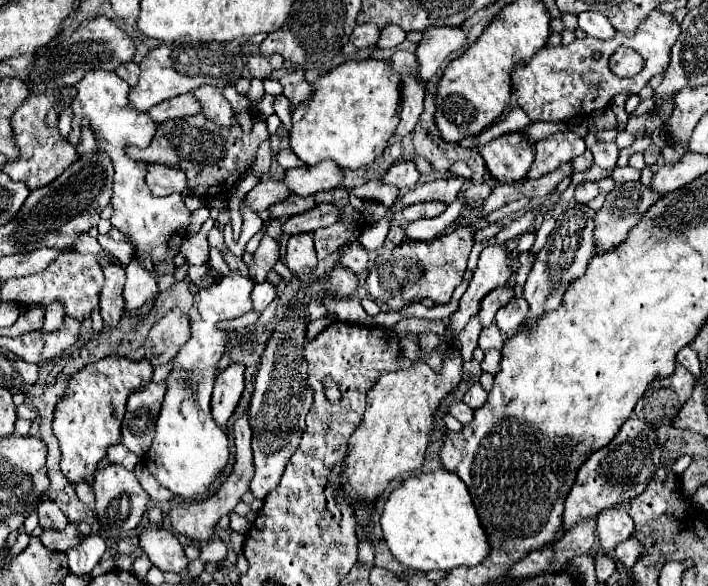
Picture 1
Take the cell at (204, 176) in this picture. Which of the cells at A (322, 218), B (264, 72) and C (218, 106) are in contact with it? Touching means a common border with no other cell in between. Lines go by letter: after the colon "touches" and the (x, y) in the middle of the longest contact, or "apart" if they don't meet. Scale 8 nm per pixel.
A: apart
B: apart
C: touches (217, 123)

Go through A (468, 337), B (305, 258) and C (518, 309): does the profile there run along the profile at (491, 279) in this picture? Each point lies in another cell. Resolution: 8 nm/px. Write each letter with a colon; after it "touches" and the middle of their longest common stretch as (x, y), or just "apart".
A: touches (463, 329)
B: apart
C: apart

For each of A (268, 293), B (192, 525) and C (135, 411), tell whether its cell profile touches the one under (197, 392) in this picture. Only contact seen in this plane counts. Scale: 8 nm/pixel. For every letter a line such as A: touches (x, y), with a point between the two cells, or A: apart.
A: touches (250, 295)
B: touches (189, 500)
C: touches (157, 419)

